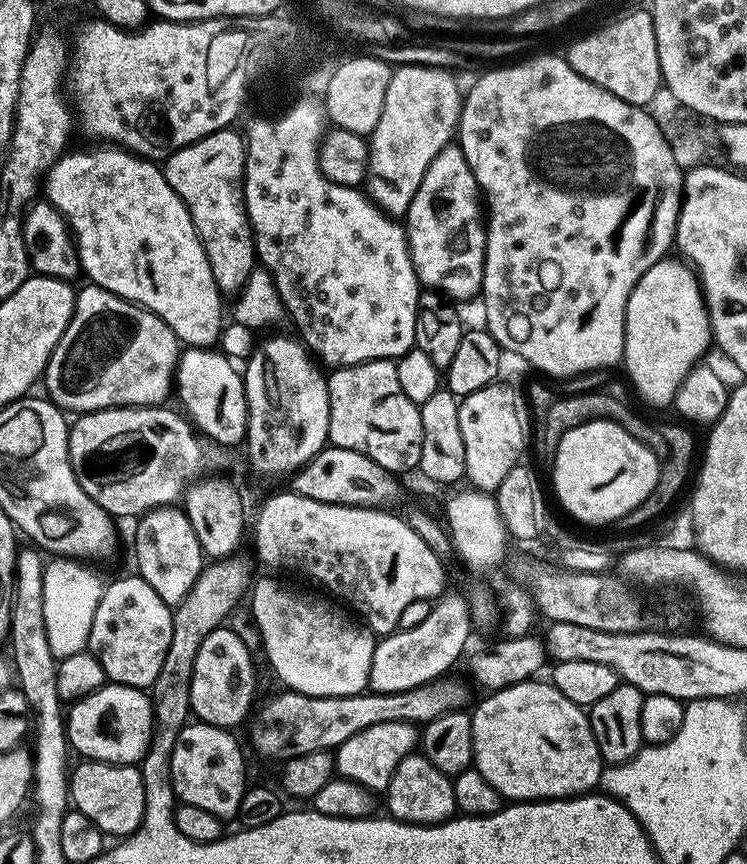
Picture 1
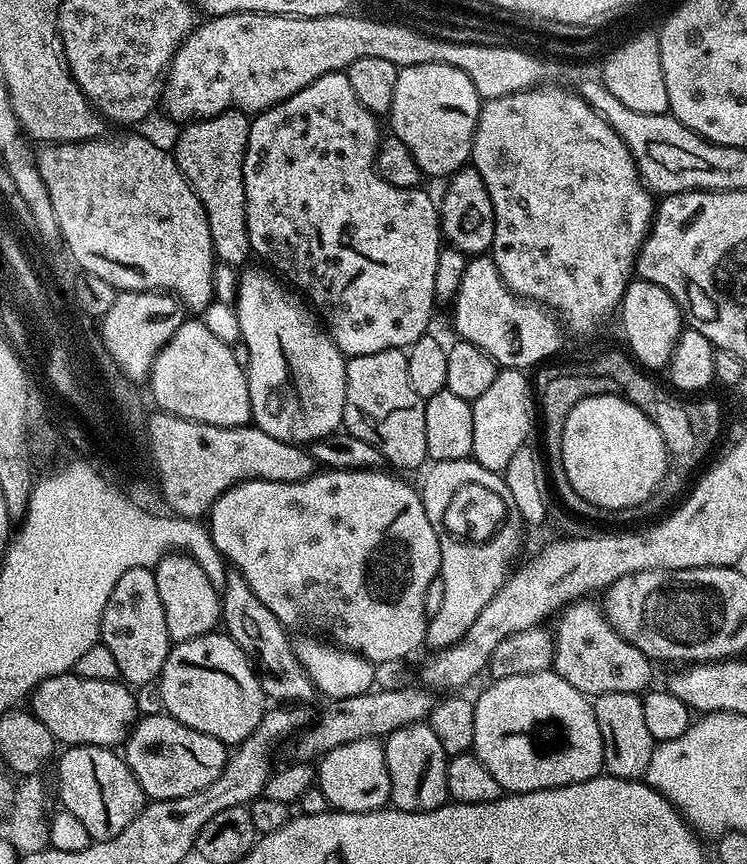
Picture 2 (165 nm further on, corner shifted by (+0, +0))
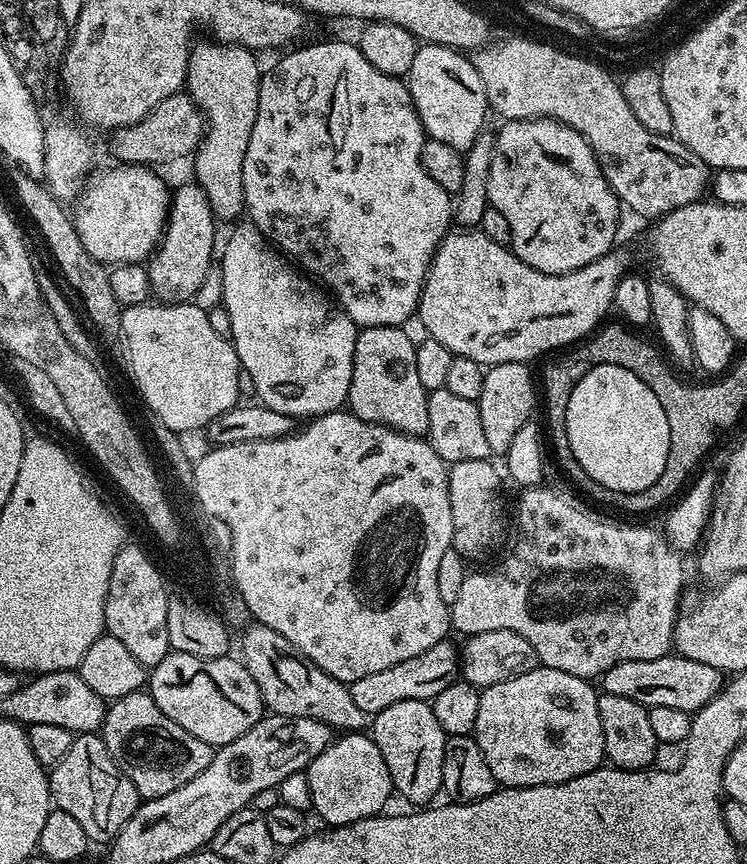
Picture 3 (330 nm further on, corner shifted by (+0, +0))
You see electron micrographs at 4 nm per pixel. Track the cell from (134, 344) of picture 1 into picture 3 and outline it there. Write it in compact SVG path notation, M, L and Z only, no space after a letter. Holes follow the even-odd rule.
M195 182L184 184L173 191L168 205L168 224L164 228L164 239L152 253L147 265L155 295L164 302L188 302L202 286L207 271L214 265L212 251L216 248L218 221L212 213L206 194Z

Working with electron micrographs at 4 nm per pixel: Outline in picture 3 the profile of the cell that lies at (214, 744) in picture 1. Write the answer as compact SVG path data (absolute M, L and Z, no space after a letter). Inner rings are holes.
M144 690L123 696L121 700L113 700L107 705L102 735L106 750L110 750L117 766L126 774L126 778L130 778L130 782L136 787L136 792L144 800L162 798L162 794L170 794L170 790L186 786L190 778L202 774L202 770L206 770L206 766L212 764L213 745L202 742L202 738L194 738L194 734L182 730L178 722L170 722L170 718L166 718L162 710L158 710L151 695Z

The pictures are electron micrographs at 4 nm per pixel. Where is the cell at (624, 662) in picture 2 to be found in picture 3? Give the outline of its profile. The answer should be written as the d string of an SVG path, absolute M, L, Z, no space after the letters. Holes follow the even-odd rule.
M537 486L525 488L516 500L516 541L508 552L508 557L501 564L493 566L489 572L472 572L465 575L462 582L462 590L458 598L450 606L450 624L453 629L461 632L461 637L477 636L490 630L514 630L514 634L522 634L530 646L534 646L534 654L537 661L543 667L562 670L566 674L574 674L578 678L592 682L603 677L610 666L618 662L630 662L631 660L649 660L650 658L662 658L669 655L674 644L674 633L678 619L678 609L682 604L684 588L684 564L681 553L668 543L667 539L659 531L652 528L639 528L636 524L615 524L604 516L599 516L595 507L587 503L579 504L568 492L559 492L549 486Z

